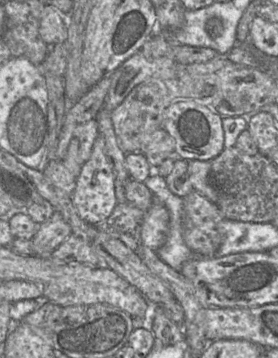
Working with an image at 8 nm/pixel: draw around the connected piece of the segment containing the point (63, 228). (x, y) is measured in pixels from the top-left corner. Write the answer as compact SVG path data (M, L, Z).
M55 211L53 216L38 226L33 238L34 255L38 257L51 257L53 251L61 245L71 234L71 226Z

